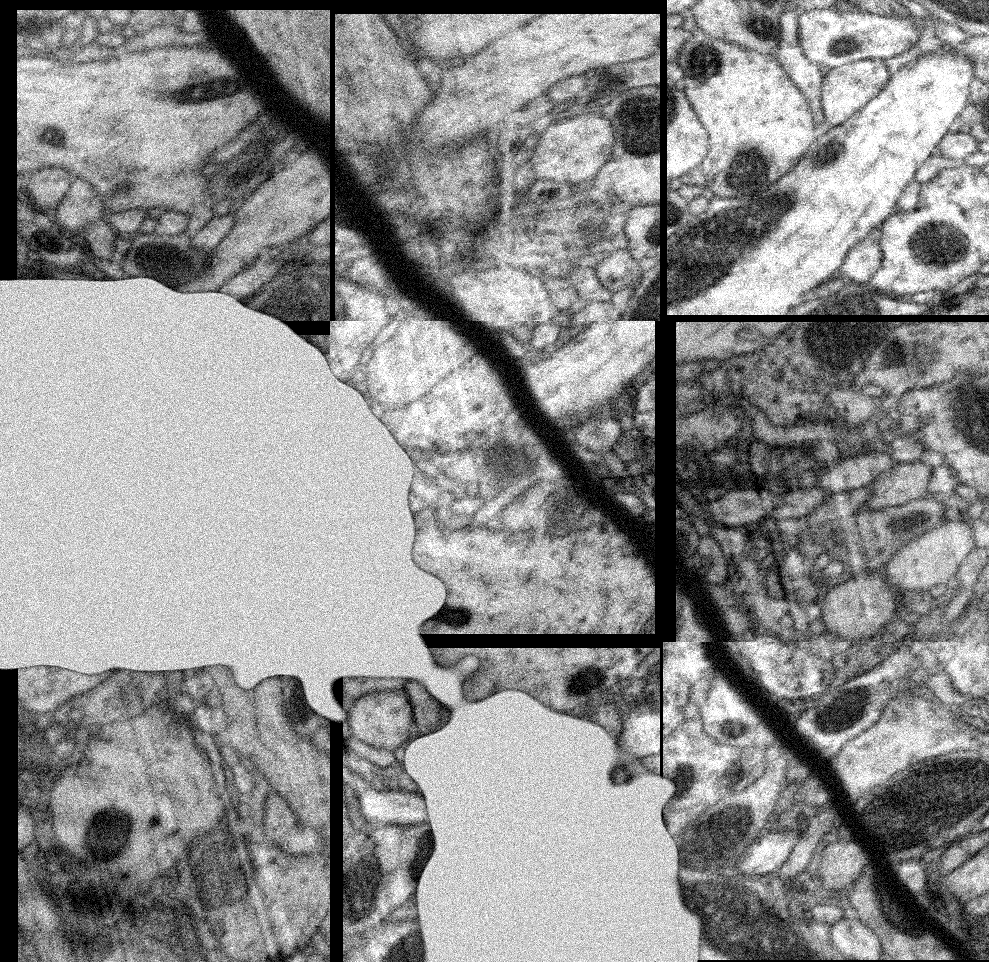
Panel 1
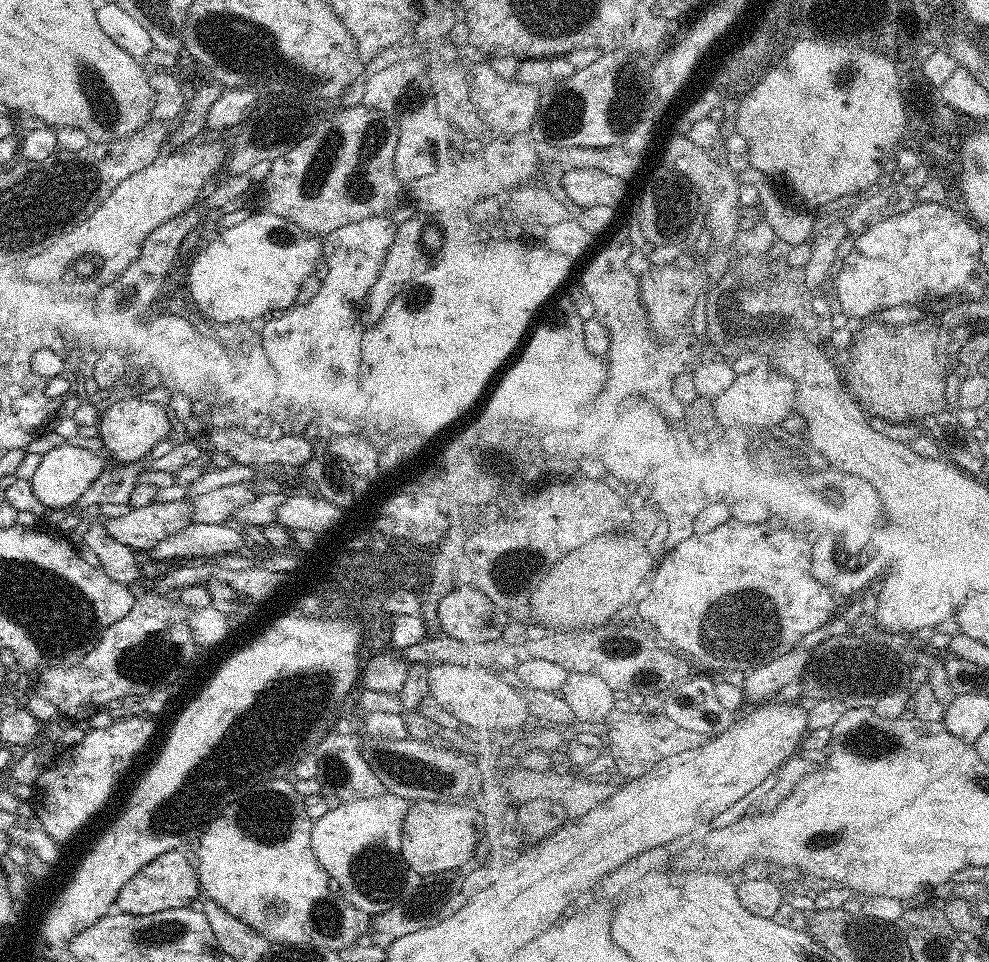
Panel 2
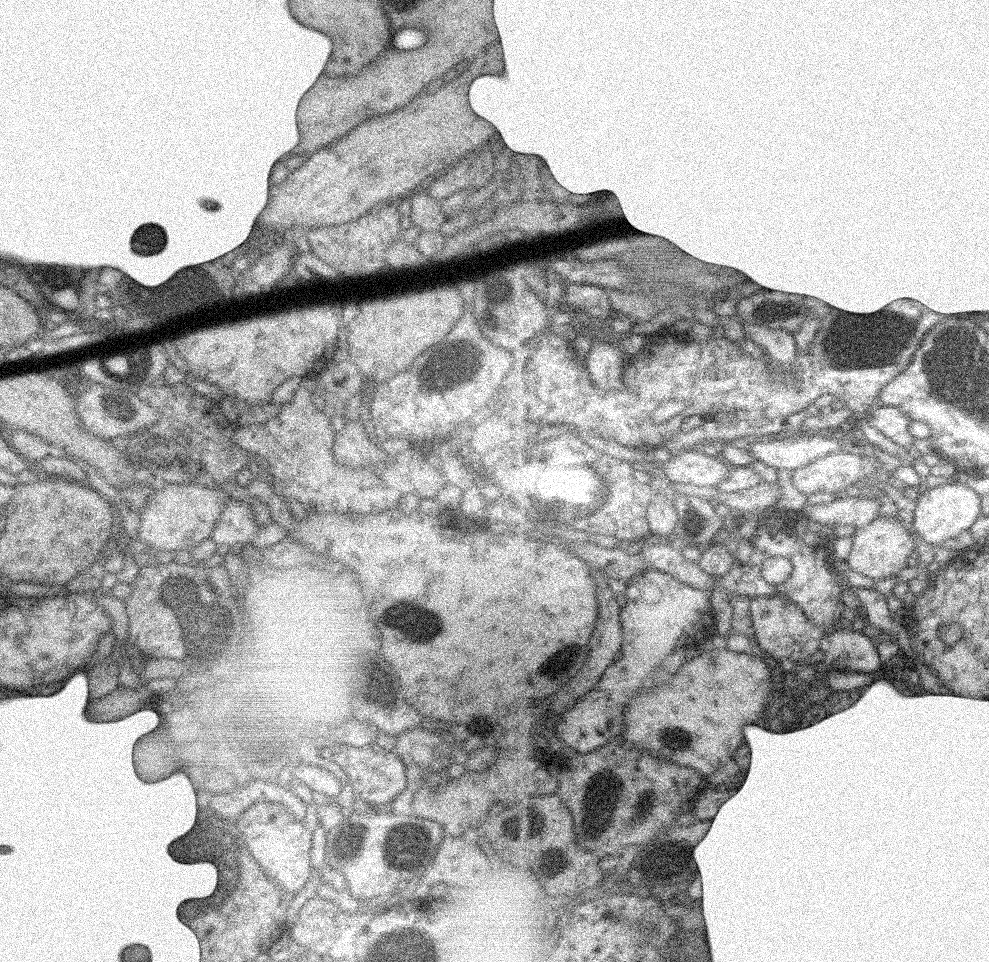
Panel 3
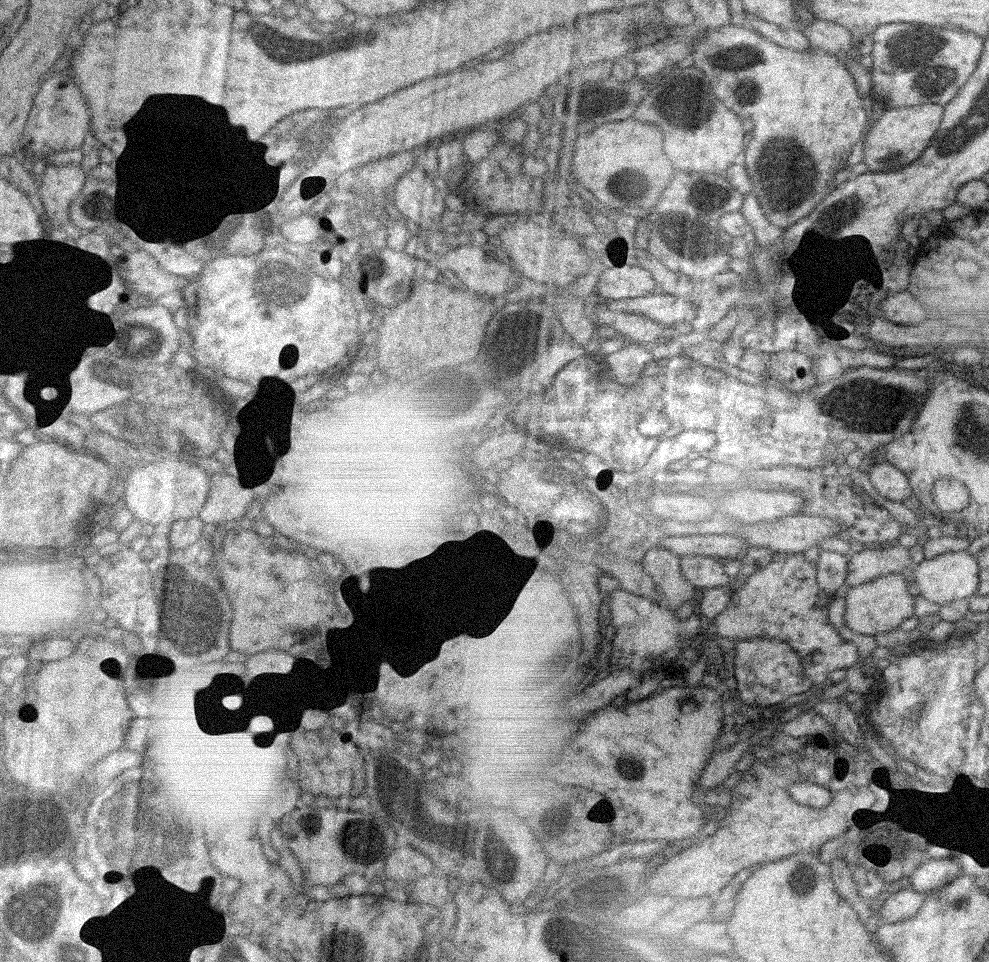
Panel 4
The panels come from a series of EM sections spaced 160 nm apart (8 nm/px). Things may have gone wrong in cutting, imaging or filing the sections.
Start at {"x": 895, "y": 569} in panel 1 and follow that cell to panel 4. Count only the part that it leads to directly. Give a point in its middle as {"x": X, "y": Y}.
{"x": 954, "y": 576}

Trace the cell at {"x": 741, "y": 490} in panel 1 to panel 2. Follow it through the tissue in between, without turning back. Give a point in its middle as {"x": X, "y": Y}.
{"x": 306, "y": 512}

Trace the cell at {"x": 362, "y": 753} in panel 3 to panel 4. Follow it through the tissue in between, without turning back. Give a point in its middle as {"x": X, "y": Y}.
{"x": 329, "y": 766}

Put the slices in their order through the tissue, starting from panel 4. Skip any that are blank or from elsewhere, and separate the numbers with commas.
4, 3, 2, 1

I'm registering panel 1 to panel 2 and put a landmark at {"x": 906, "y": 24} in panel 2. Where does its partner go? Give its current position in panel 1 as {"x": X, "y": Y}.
{"x": 39, "y": 881}

